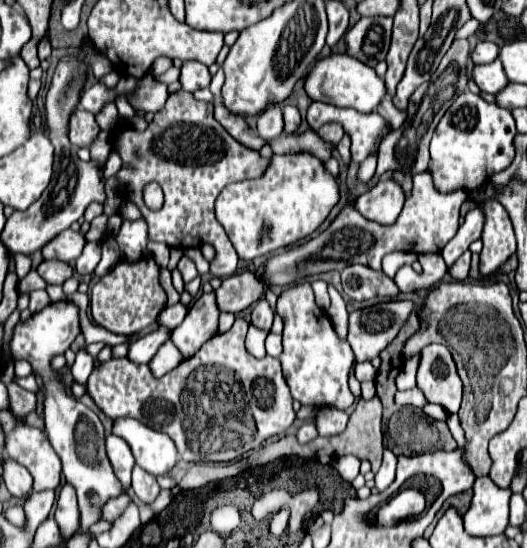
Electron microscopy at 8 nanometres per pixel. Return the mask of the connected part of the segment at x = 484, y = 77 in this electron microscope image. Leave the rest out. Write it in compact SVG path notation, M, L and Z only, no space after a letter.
M499 59L493 63L487 63L487 65L475 65L471 69L471 77L475 79L479 89L483 89L485 93L493 93L493 95L499 93L499 89L503 89L503 85L509 83Z

